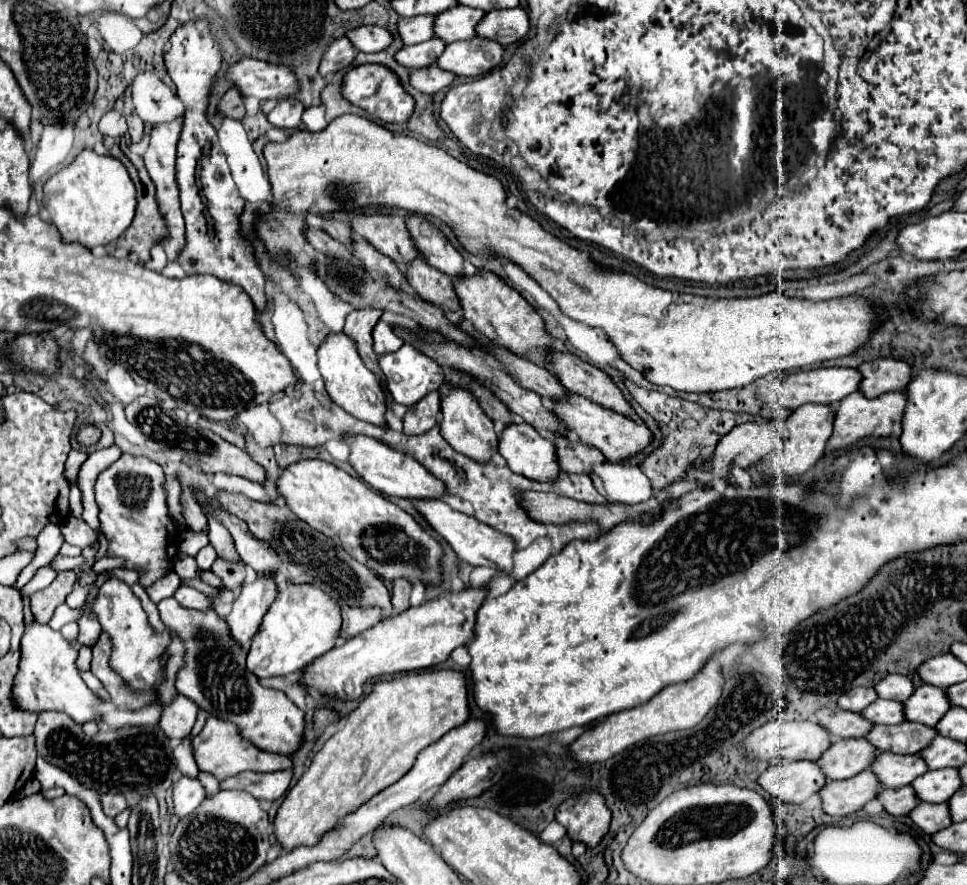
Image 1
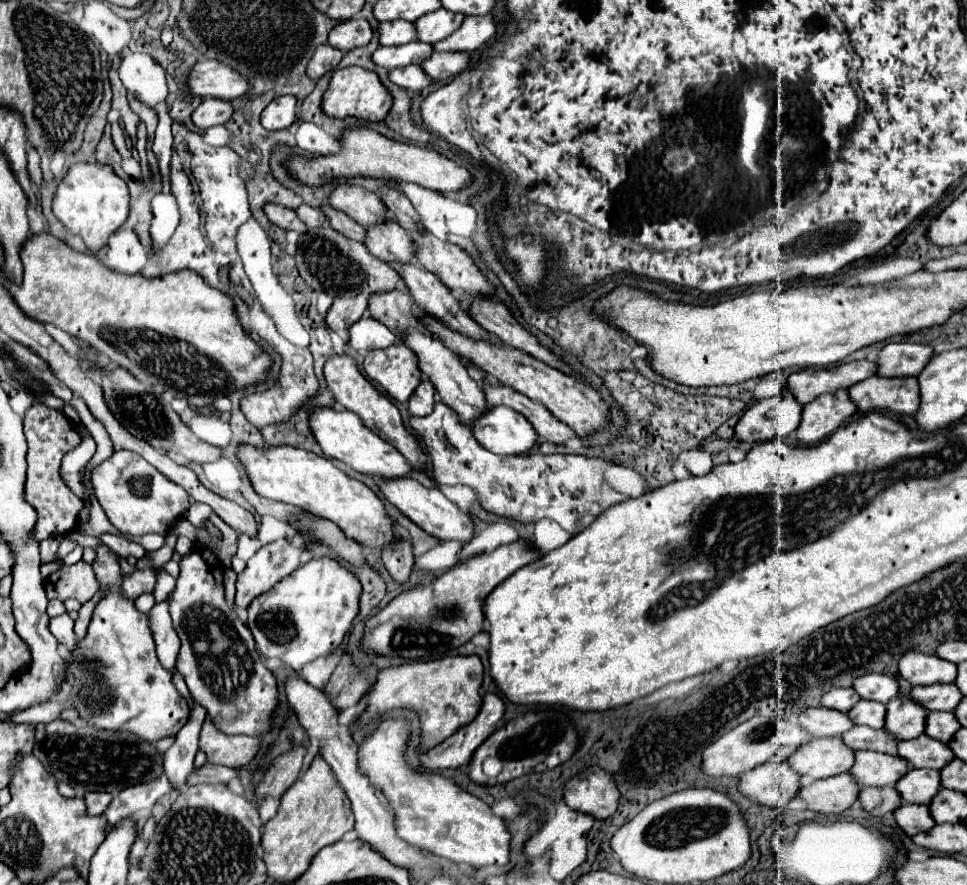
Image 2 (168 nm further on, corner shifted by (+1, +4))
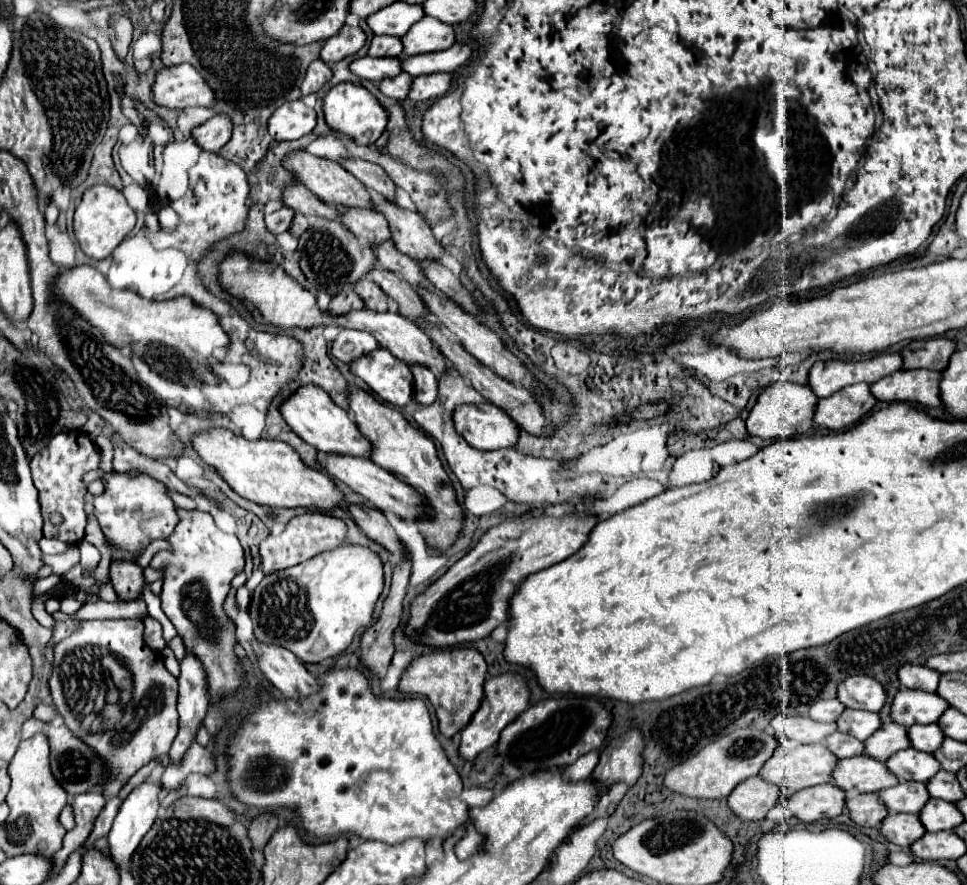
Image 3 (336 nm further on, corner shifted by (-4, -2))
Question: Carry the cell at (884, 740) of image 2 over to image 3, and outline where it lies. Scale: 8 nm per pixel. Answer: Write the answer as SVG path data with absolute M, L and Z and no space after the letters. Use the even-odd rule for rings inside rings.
M834 731L832 735L828 735L824 739L826 747L830 747L830 751L838 757L838 759L844 759L844 757L854 757L854 755L862 755L864 753L864 743L854 739L852 735L846 735L846 733L840 733L840 731Z

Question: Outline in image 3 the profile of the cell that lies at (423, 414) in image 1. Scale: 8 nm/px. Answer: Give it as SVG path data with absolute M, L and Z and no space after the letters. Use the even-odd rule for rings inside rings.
M410 365L410 371L414 375L414 399L422 405L430 405L434 403L436 395L438 395L438 379L436 375L422 365Z

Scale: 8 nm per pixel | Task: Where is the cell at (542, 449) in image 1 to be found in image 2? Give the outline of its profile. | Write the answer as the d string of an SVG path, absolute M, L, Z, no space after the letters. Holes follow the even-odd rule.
M491 407L473 423L471 431L487 451L497 455L525 455L539 445L533 425L509 407Z

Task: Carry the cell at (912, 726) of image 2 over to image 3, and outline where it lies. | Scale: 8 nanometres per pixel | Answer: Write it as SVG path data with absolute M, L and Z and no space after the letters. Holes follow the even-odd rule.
M888 721L874 735L870 735L870 739L864 741L864 747L866 747L866 755L874 757L876 761L886 761L896 751L910 747L908 729L894 721Z

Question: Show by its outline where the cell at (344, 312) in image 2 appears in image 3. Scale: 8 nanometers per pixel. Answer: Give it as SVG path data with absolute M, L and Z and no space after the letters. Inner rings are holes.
M342 291L342 295L334 295L330 301L330 313L332 315L344 315L354 309L362 309L364 303L354 291Z

